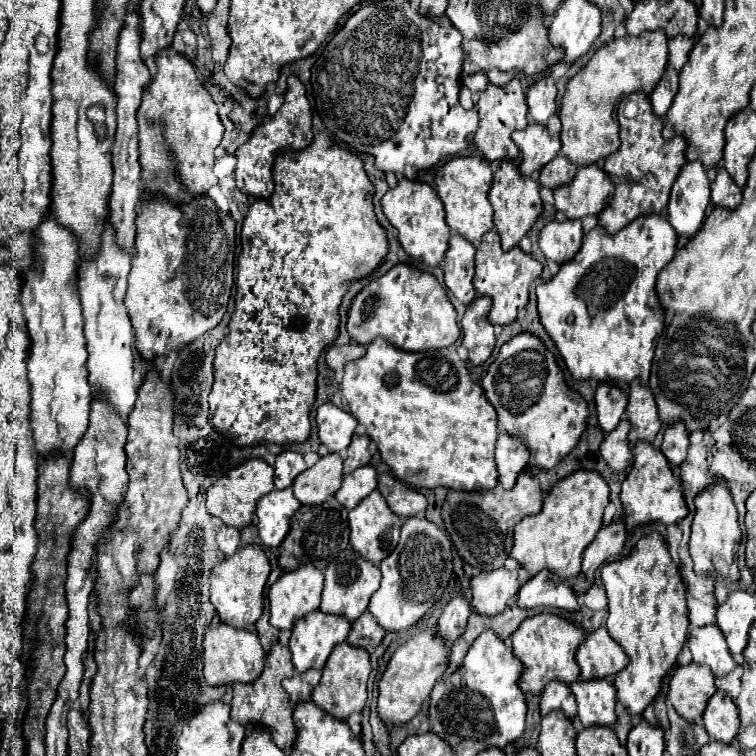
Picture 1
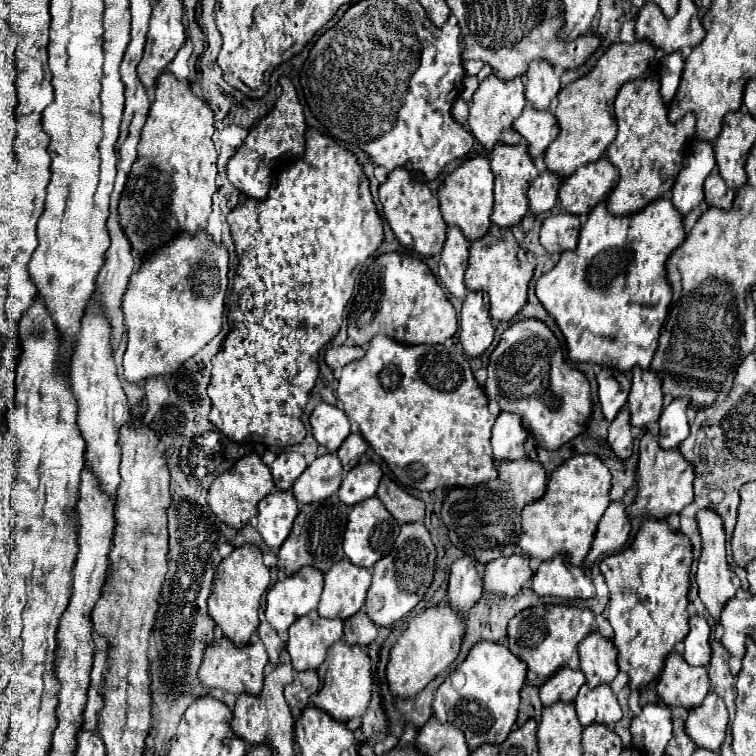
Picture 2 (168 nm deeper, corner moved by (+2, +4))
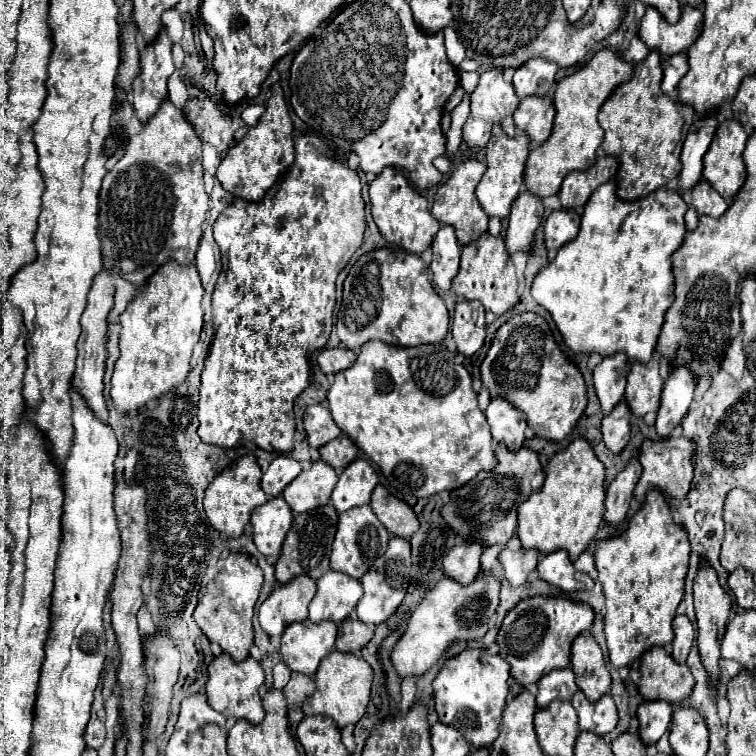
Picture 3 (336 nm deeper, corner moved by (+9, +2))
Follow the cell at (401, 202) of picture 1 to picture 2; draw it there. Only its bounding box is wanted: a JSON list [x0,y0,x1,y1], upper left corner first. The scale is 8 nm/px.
[378,169,446,257]

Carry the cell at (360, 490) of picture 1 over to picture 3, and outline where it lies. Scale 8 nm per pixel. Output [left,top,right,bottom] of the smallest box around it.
[331,459,377,513]

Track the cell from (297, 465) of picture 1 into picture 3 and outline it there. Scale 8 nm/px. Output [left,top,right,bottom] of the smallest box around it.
[261,455,303,497]

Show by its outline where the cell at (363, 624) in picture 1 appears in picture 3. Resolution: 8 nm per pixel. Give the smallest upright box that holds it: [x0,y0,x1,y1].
[337,617,373,653]

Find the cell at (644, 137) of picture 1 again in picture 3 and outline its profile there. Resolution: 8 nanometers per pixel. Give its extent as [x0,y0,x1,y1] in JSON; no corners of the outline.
[599,51,695,201]

